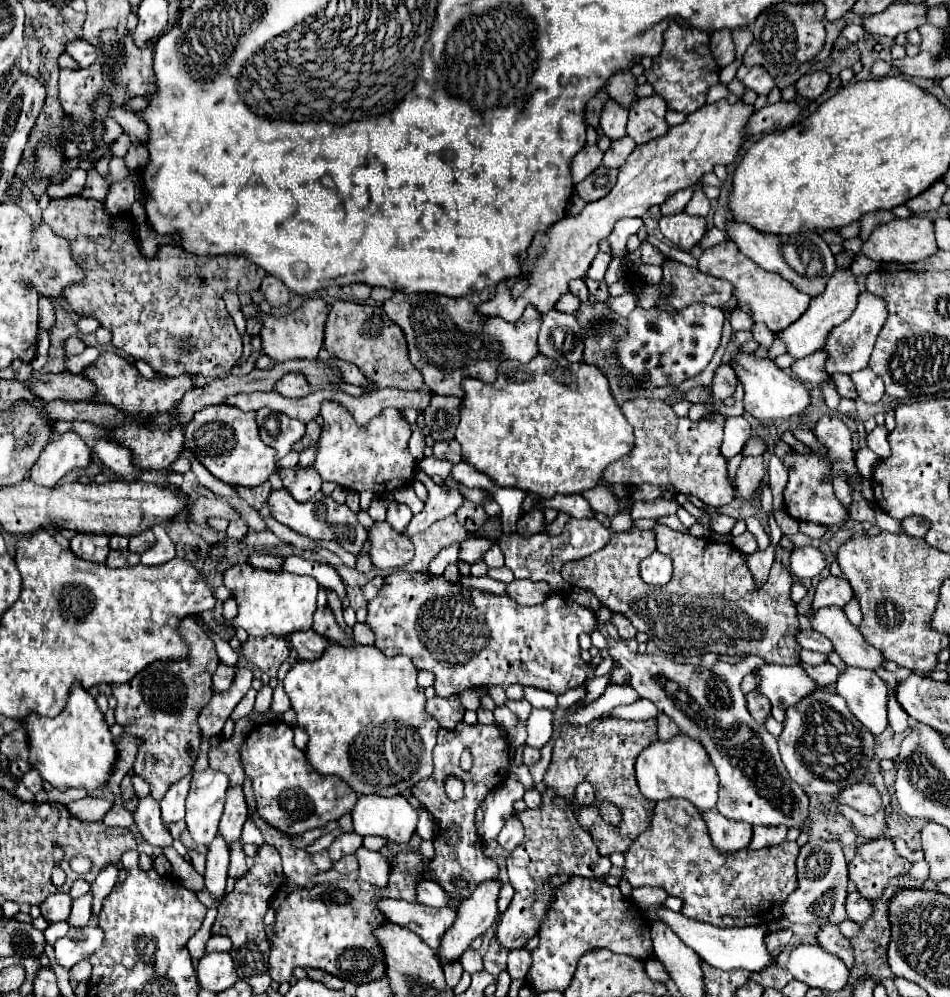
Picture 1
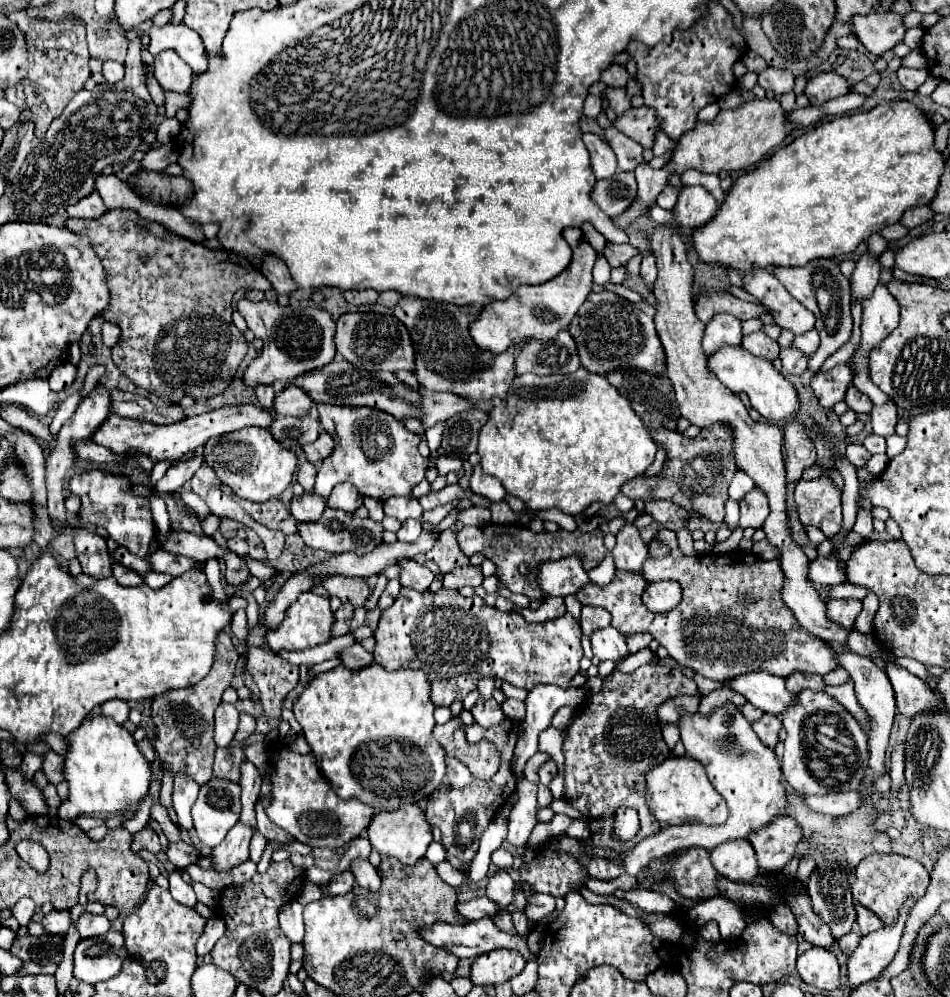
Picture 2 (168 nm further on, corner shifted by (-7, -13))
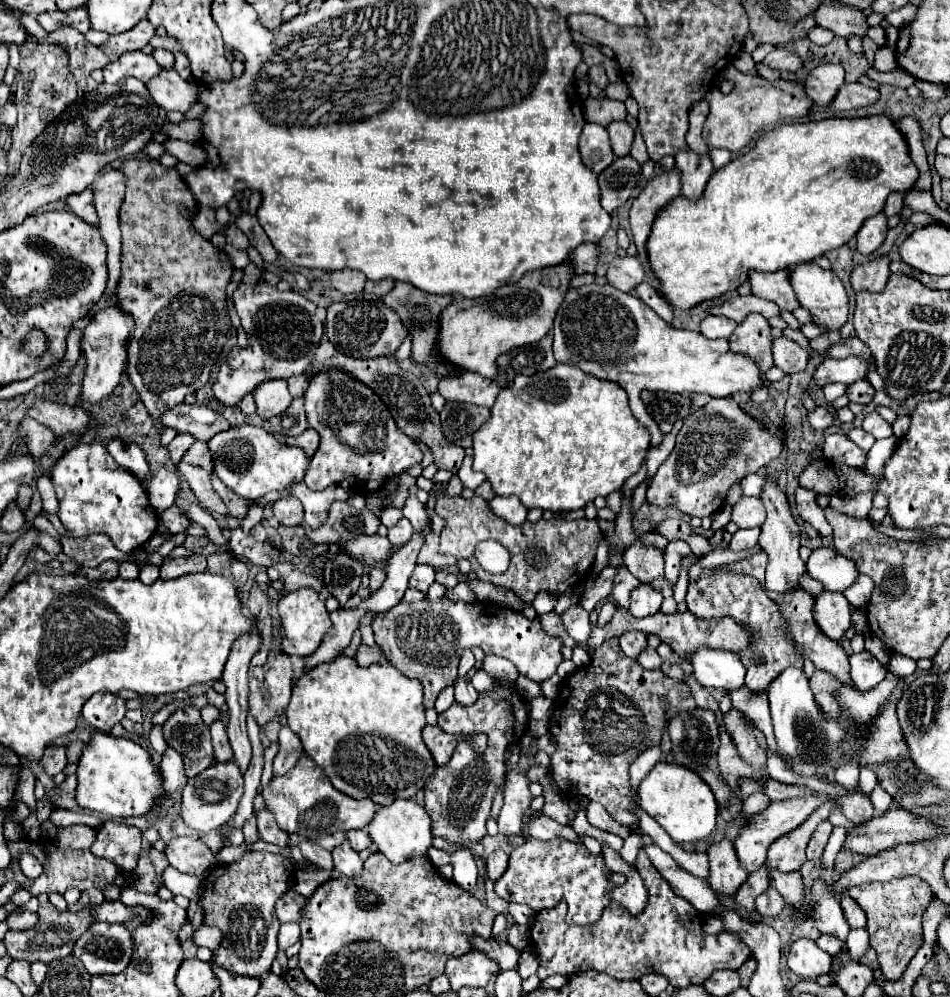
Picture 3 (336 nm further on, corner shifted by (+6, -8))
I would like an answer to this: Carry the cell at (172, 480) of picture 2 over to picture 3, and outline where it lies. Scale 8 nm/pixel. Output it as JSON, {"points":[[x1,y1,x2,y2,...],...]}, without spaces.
{"points":[[177,434,177,436,173,438,173,442,167,446,171,462,173,462,173,464,179,464,181,456,193,446,193,442,195,442,195,438,191,438,191,434]]}

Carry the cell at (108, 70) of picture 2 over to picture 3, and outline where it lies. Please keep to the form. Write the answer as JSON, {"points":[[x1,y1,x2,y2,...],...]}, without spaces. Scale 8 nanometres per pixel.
{"points":[[125,52,103,68,103,76,107,84,115,84,125,76,135,76,141,82,149,82,155,74,159,74,159,70,161,68,153,56,143,52]]}

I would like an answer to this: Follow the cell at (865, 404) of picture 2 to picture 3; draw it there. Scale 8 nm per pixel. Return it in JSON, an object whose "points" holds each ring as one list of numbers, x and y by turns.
{"points":[[857,380,851,386,847,386,845,394,849,396,849,402,869,404,871,398,873,398,873,394,875,394,875,390,873,390,873,386,867,380]]}

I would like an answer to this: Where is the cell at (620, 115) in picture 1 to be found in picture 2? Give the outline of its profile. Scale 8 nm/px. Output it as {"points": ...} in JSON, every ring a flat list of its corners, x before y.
{"points":[[608,87,606,89,606,99,608,99,608,105,614,109,616,115,624,113,626,109,630,109,630,95,626,93,626,89,622,87]]}

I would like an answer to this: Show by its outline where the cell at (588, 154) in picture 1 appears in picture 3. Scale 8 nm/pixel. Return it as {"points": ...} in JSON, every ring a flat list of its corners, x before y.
{"points":[[585,124,581,138,579,138,579,152,583,158,583,164,591,168,595,174,599,174,603,168,607,168,613,162,611,144,607,138,607,130,599,124]]}

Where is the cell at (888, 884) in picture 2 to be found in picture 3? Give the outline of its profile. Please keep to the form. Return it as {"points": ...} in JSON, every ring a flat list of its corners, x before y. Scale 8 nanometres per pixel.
{"points":[[905,876,889,882,851,886,847,892,867,914,869,942,871,942,871,948,877,952,877,958,881,962,881,972,889,980,899,980,909,960,915,956,917,948,923,942,921,914,925,912,927,904,933,898,931,888,919,876]]}

